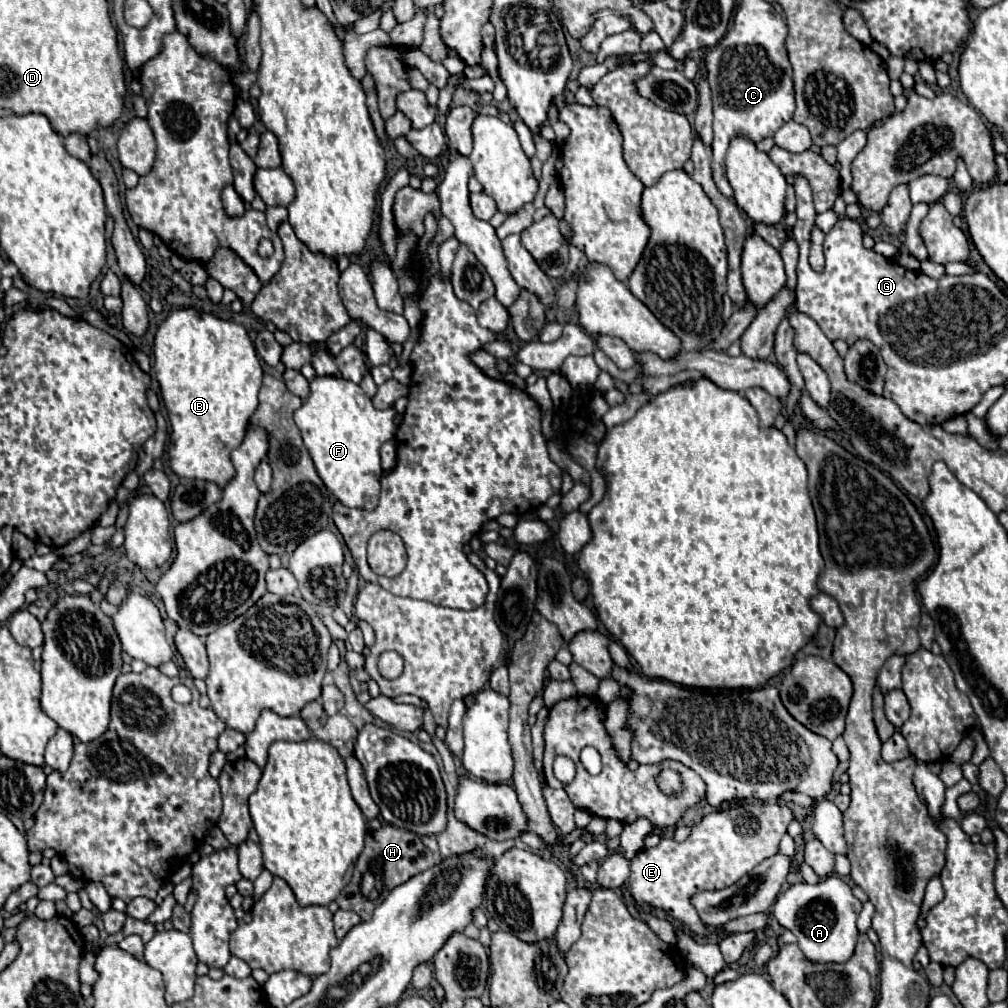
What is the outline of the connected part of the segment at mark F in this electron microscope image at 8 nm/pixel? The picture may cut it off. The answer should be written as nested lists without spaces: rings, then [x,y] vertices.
[[[316,377],[310,381],[310,397],[294,413],[304,445],[316,471],[332,495],[346,507],[374,511],[380,493],[380,447],[394,439],[396,409],[376,409],[360,385],[338,377]]]

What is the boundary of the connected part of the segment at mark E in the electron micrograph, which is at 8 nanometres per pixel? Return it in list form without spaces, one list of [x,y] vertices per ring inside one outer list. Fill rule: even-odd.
[[[762,803],[762,805],[740,805],[728,811],[714,811],[706,815],[700,823],[696,823],[688,835],[686,841],[678,843],[674,839],[662,839],[656,847],[640,851],[630,861],[630,877],[628,877],[628,891],[640,905],[652,905],[656,909],[662,909],[666,915],[670,915],[674,921],[684,925],[688,933],[694,933],[698,937],[718,937],[716,931],[710,931],[690,905],[690,895],[702,889],[720,889],[736,883],[742,875],[752,871],[762,859],[774,855],[778,851],[780,837],[786,833],[788,823],[794,819],[794,813],[786,805],[778,803]]]

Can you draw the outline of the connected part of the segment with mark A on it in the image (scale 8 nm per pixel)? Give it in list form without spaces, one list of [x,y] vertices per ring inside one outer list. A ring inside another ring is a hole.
[[[830,875],[818,885],[808,885],[808,883],[790,885],[776,899],[772,915],[778,919],[778,923],[784,929],[790,929],[796,935],[798,947],[810,961],[842,963],[850,959],[850,955],[854,953],[854,945],[858,937],[856,917],[860,911],[862,911],[862,903],[852,895],[852,889],[840,877]]]

